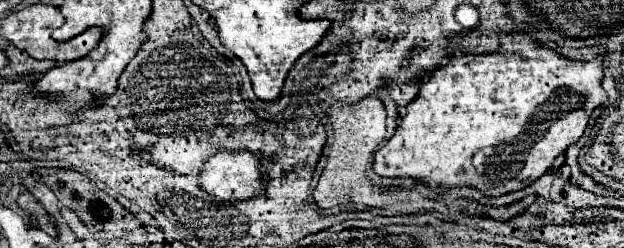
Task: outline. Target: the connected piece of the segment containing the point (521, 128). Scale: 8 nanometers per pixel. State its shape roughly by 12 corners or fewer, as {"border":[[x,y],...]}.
{"border":[[526,34],[450,58],[372,170],[496,198],[608,102]]}

